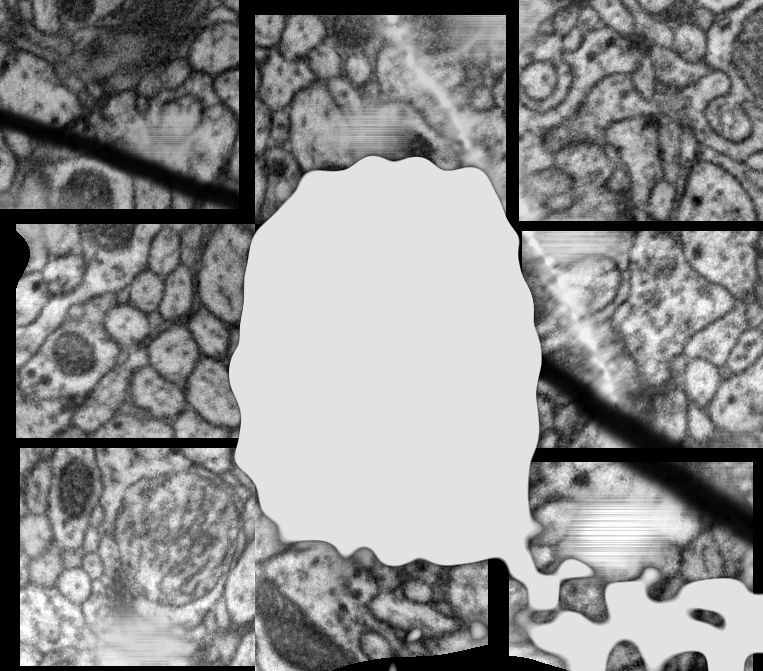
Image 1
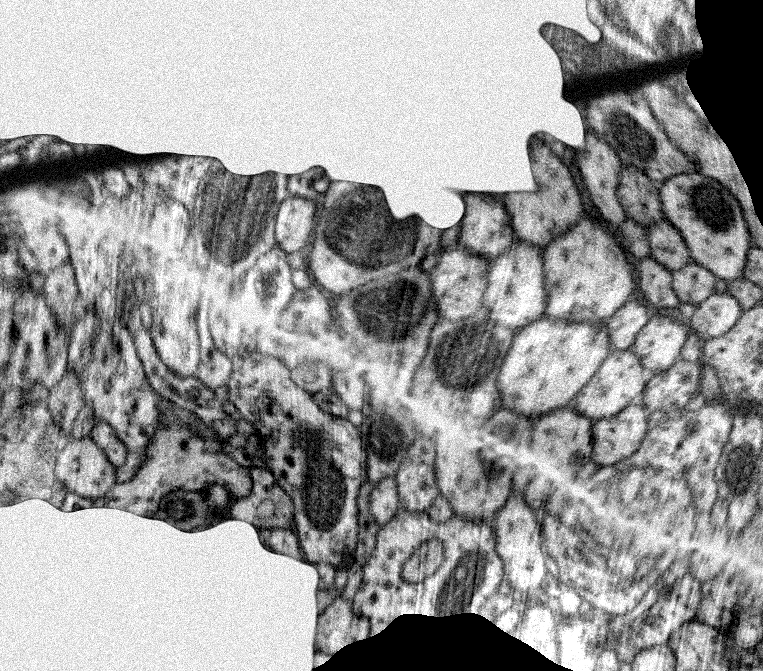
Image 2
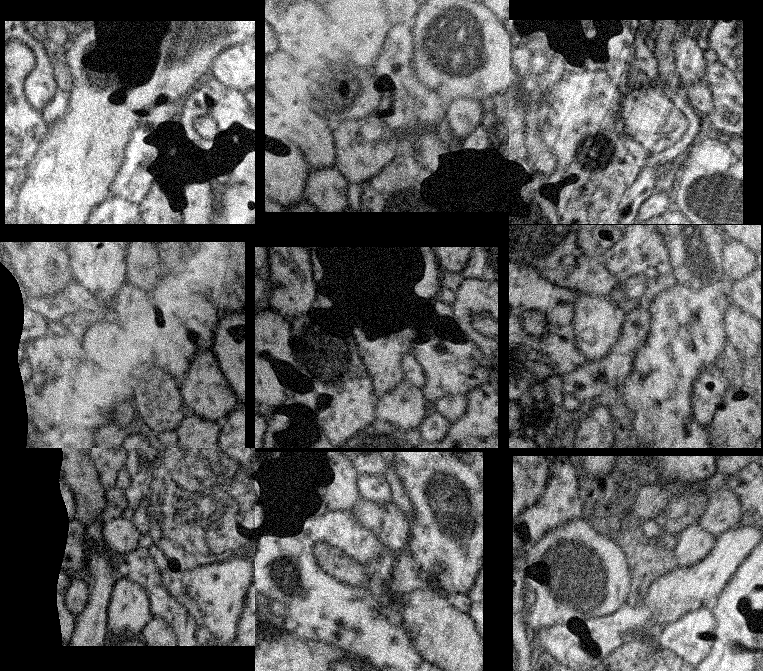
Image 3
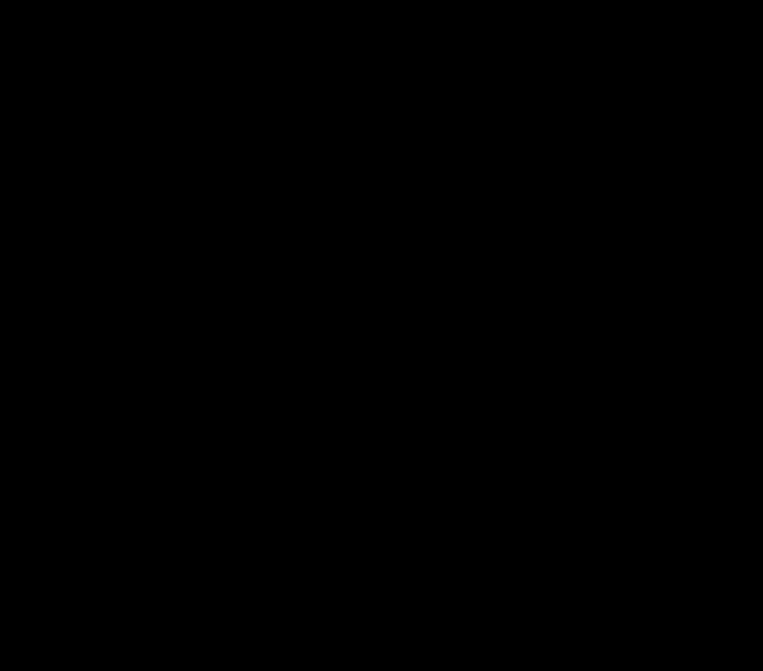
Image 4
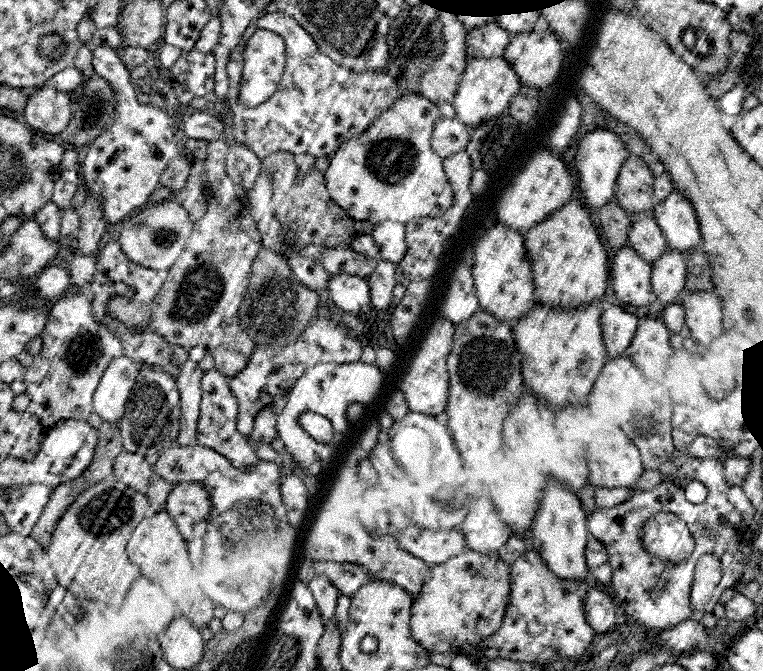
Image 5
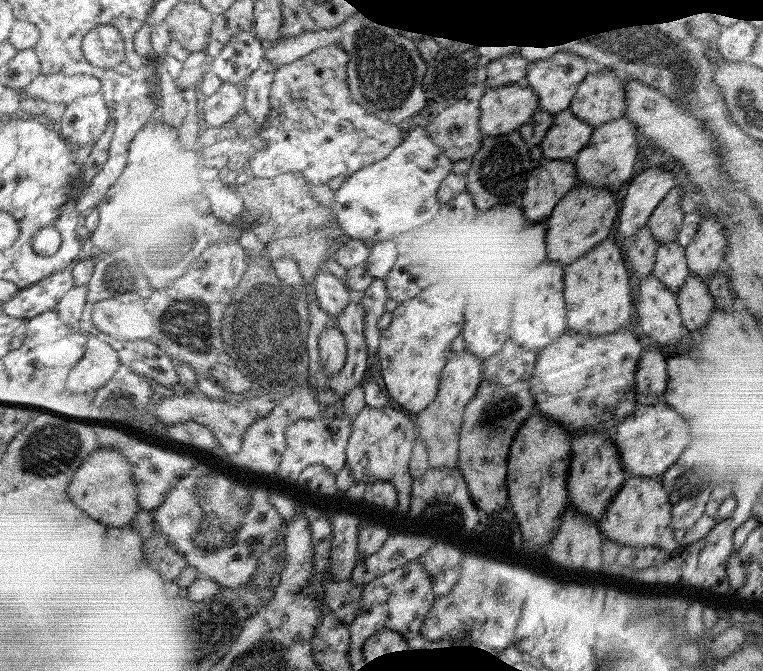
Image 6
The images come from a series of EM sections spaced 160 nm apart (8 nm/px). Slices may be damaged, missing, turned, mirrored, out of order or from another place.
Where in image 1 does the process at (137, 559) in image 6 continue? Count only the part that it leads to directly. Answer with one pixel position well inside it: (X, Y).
(701, 564)

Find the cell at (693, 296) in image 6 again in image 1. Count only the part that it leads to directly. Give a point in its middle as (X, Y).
(147, 290)

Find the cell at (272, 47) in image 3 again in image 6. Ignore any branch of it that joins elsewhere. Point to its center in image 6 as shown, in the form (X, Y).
(598, 99)

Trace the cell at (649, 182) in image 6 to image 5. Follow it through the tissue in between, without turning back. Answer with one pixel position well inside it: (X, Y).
(601, 153)

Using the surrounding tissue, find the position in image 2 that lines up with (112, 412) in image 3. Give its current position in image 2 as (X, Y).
(720, 396)

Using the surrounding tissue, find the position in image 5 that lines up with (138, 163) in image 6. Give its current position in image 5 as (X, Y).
(113, 156)

